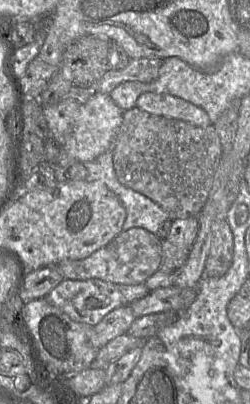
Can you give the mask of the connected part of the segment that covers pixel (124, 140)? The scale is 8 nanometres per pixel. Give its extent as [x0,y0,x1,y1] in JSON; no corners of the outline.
[113,106,221,220]

